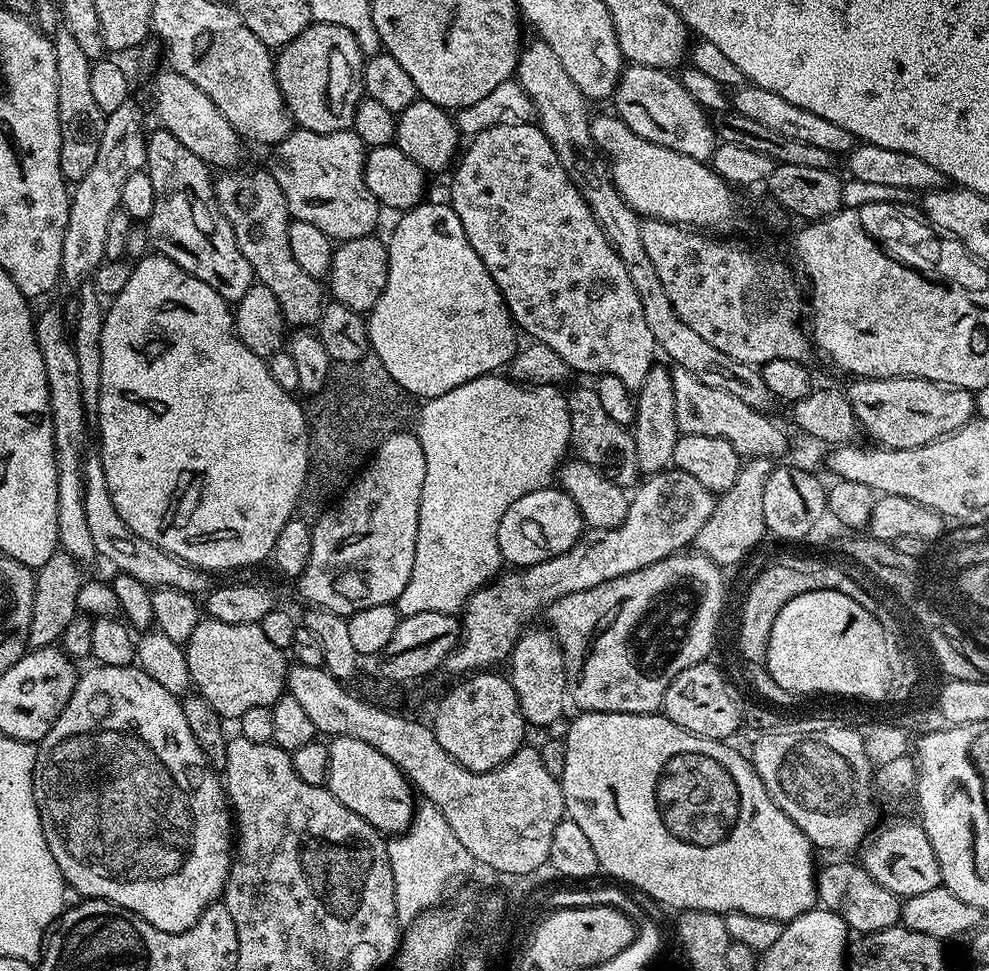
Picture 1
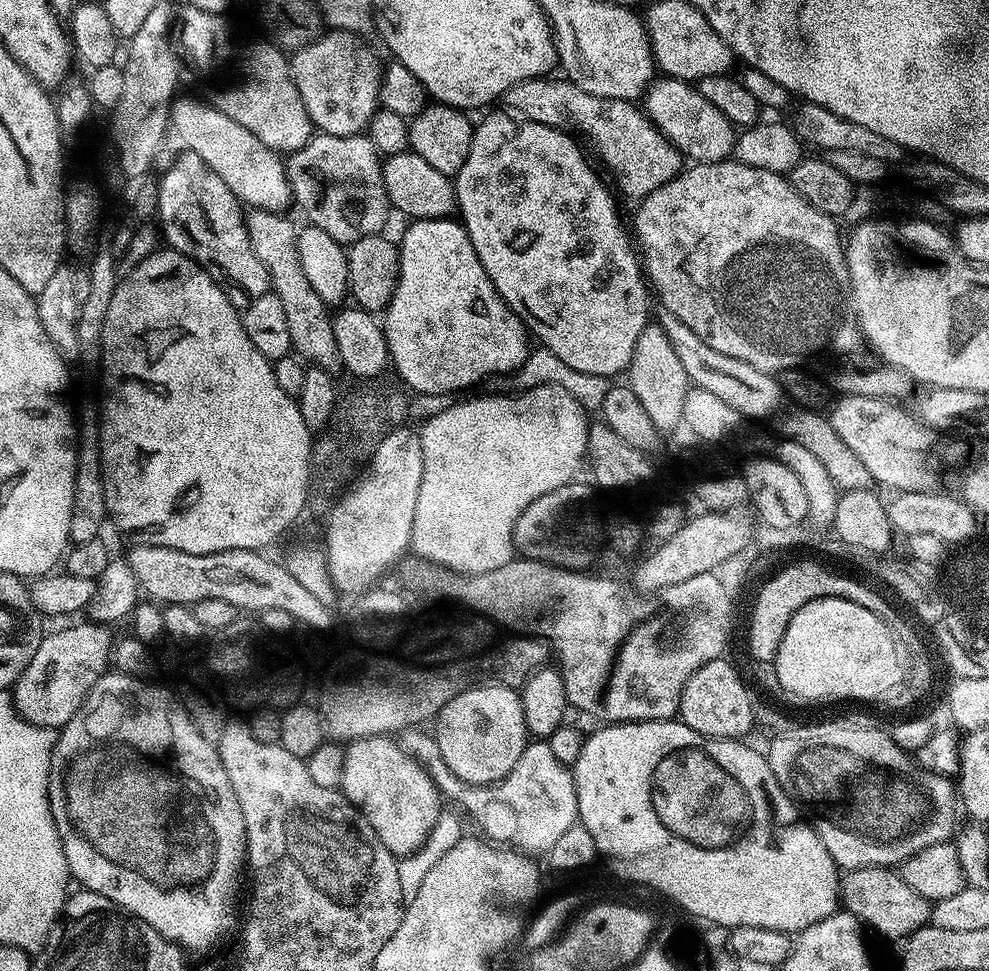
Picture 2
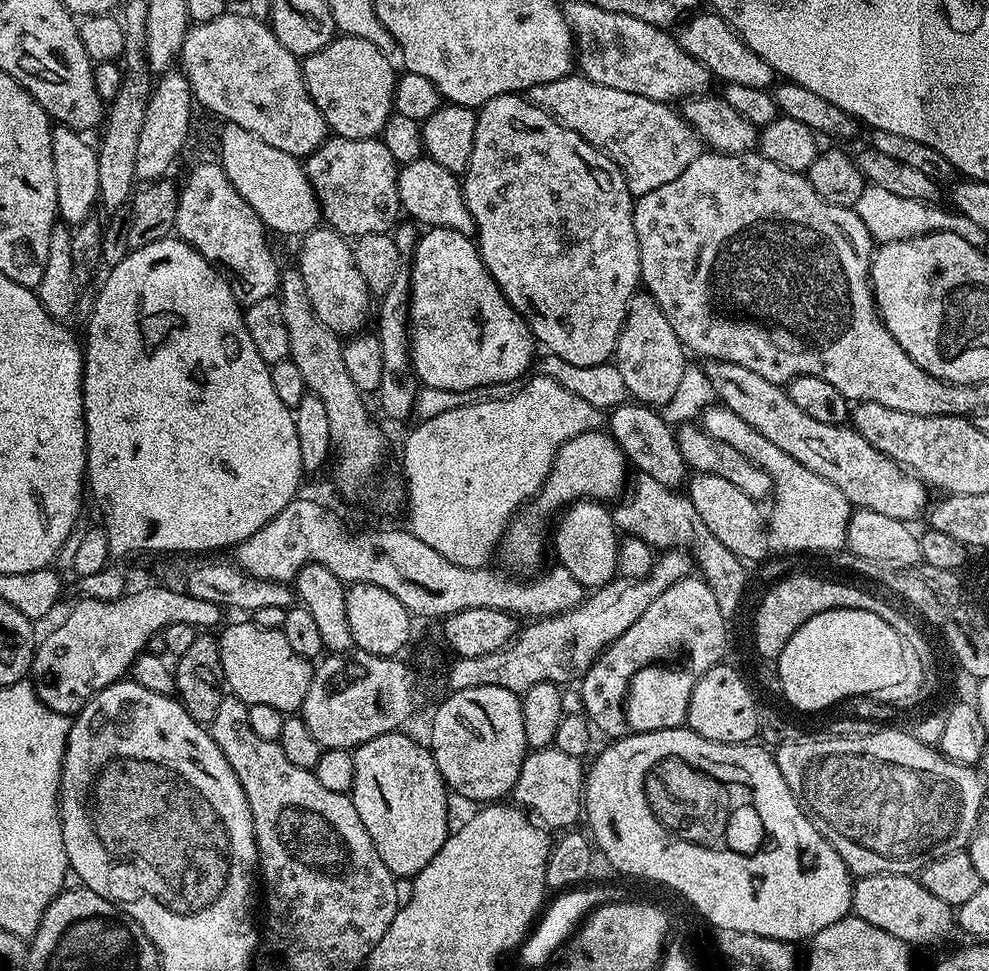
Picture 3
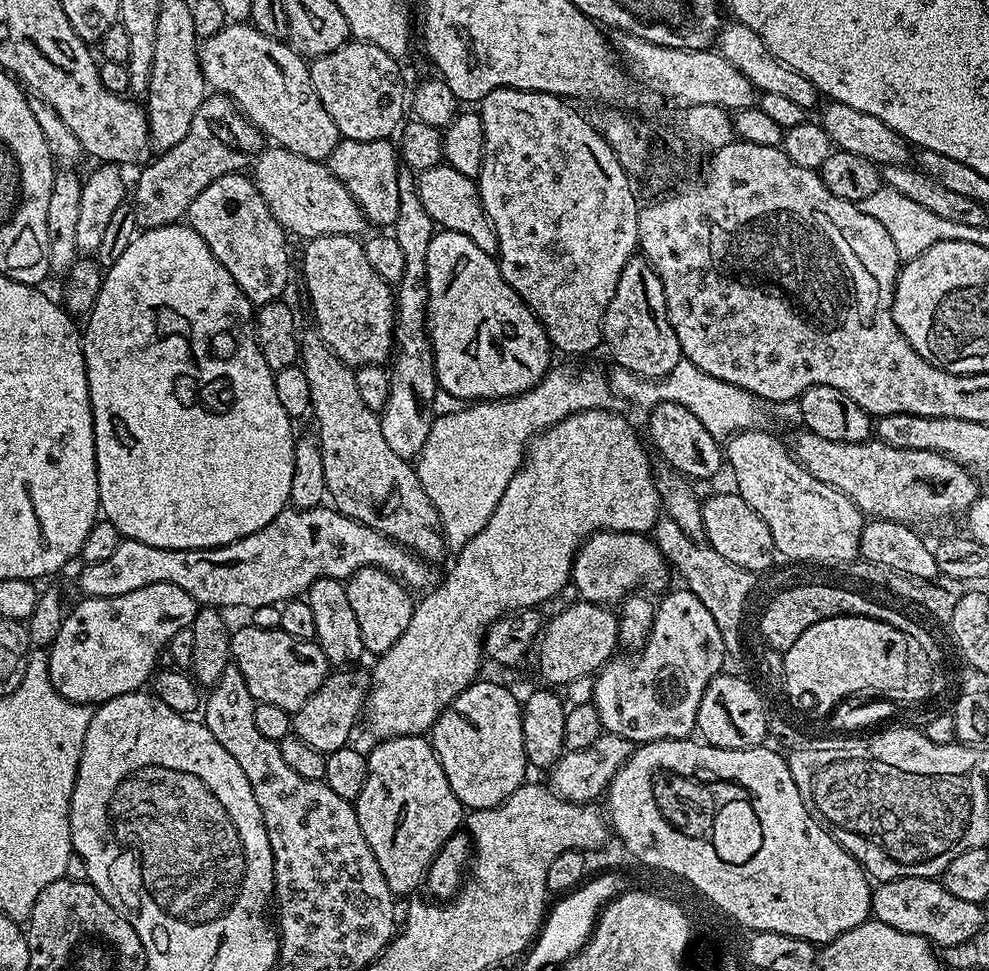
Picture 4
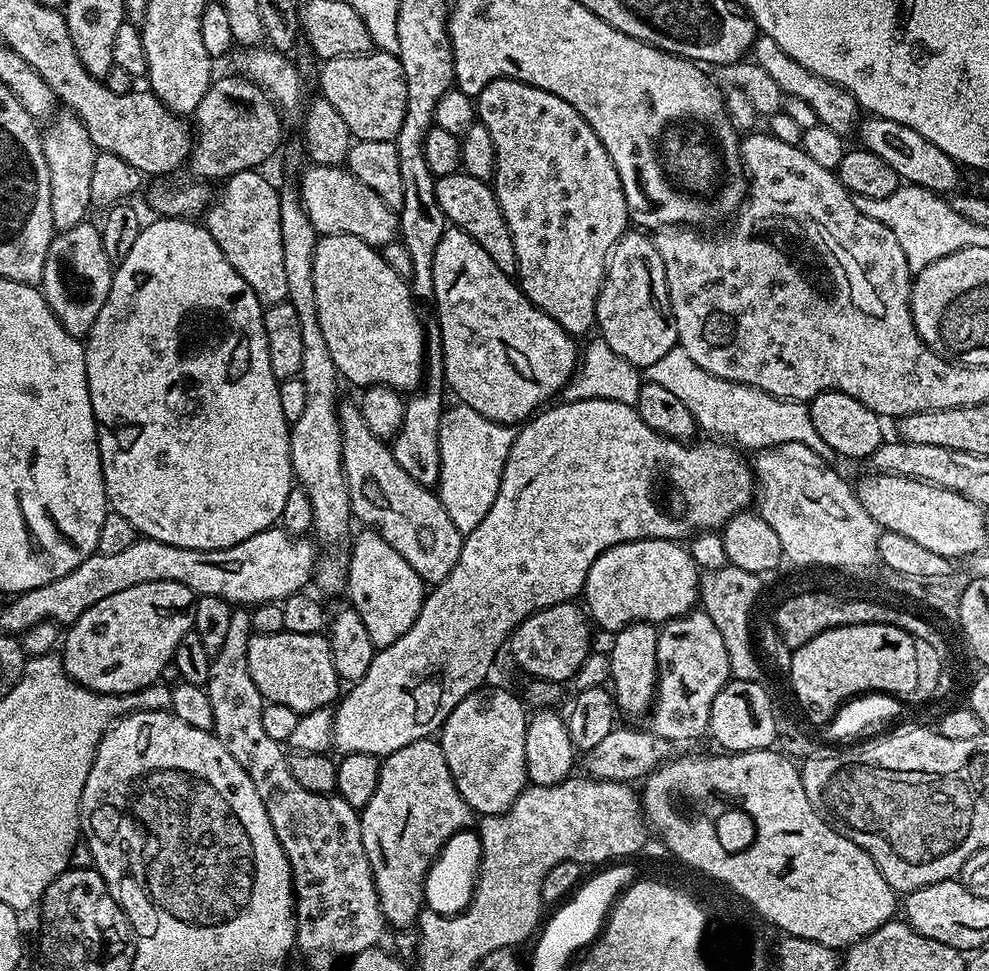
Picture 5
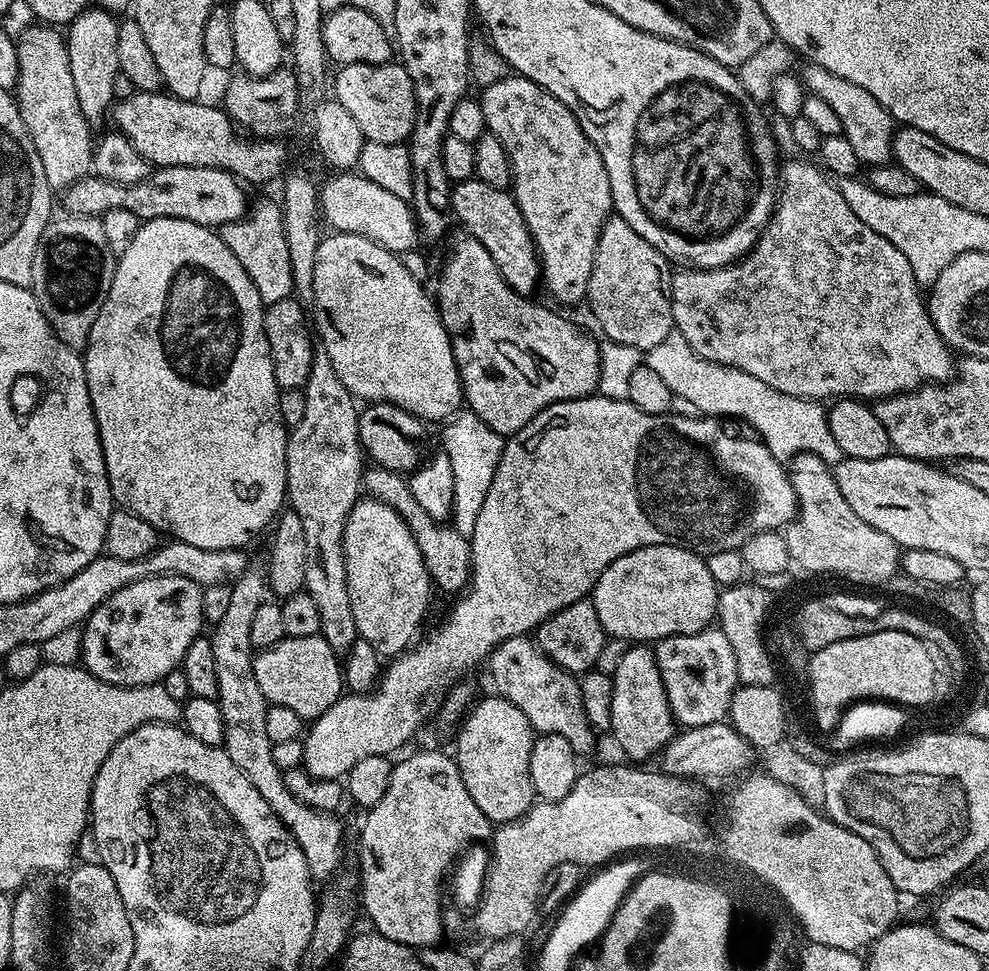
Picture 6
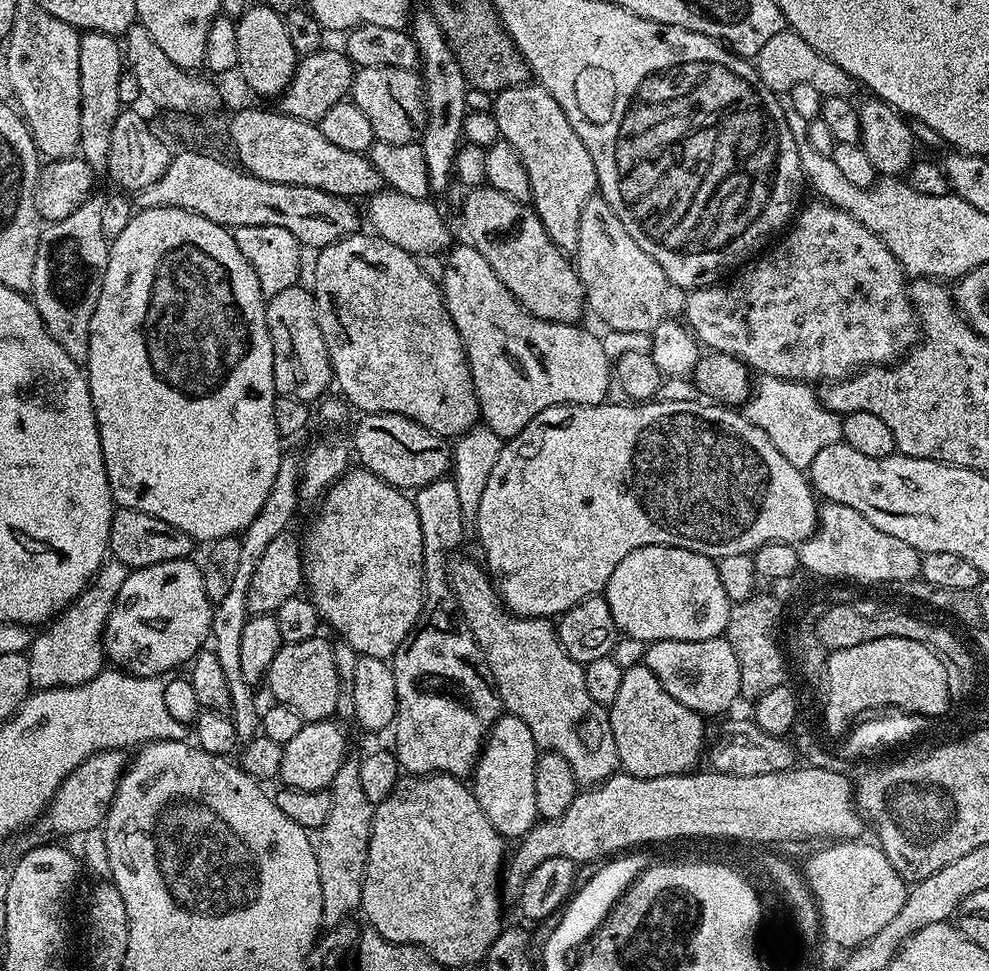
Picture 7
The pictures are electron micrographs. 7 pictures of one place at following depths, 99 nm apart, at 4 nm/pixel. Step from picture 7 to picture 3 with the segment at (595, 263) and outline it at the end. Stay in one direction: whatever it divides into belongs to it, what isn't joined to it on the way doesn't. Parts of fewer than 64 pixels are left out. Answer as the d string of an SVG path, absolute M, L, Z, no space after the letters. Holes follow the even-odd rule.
M647 290L637 291L628 304L614 357L618 374L622 374L622 382L626 382L629 397L649 406L662 406L670 402L678 390L678 382L682 382L686 367L684 356L686 349L674 334L674 326L666 322L666 314L662 314L658 302Z

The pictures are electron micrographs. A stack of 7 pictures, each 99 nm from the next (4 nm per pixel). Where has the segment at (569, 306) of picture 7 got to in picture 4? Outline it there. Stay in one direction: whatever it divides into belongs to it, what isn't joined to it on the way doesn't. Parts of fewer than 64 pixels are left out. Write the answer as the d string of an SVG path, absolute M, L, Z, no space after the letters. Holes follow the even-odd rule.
M442 162L430 170L419 173L416 189L422 207L426 209L426 214L430 214L433 225L449 232L466 234L466 238L470 238L470 242L474 242L474 246L478 246L478 250L482 250L490 257L497 255L498 238L494 234L494 226L484 212L480 201L480 189L473 177L458 174L458 170L454 170L449 164Z

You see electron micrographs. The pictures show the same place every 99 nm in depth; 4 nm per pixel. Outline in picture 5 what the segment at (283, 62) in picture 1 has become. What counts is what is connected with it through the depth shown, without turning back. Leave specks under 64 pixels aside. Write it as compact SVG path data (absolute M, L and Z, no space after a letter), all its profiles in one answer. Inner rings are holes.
M373 50L364 52L361 56L330 58L319 66L321 67L319 95L326 102L330 102L330 106L334 106L338 114L342 114L342 122L346 122L356 140L395 141L398 130L402 130L402 118L406 118L406 78L399 56Z

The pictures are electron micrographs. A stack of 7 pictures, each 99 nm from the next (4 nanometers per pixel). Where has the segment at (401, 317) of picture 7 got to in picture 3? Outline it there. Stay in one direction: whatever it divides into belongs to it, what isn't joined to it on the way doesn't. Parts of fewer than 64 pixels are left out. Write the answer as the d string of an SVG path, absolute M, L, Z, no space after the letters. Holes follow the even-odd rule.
M317 226L299 241L300 261L298 267L302 282L306 282L306 294L310 294L310 306L322 318L322 322L331 332L341 338L351 338L361 331L368 320L368 299L370 293L358 266L354 266L349 241L339 232L327 226Z

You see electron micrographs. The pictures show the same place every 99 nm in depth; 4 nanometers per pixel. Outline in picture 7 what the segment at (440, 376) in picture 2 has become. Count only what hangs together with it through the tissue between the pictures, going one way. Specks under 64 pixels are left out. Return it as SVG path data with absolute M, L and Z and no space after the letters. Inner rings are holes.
M467 242L449 247L444 262L444 305L464 343L481 421L501 438L511 438L542 410L559 404L603 404L608 400L610 361L599 335L580 328L579 323L559 324L531 316L498 282L490 262Z

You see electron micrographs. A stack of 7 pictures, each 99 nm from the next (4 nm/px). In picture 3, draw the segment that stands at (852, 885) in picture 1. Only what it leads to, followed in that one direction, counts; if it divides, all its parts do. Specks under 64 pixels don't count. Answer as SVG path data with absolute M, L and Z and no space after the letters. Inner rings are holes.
M874 874L859 877L852 886L852 912L870 922L870 926L878 926L878 930L894 934L894 938L909 946L932 944L954 928L953 905L930 894L930 890L926 890L915 875Z

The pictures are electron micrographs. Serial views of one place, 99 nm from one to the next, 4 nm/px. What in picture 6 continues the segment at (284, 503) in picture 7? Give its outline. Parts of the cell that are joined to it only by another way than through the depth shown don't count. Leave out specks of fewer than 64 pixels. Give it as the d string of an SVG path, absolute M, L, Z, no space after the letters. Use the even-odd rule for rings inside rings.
M249 566L239 578L231 581L231 585L230 602L226 605L226 614L222 614L222 622L214 625L210 632L210 639L214 646L214 669L218 673L218 694L215 701L220 708L224 723L222 747L230 758L230 762L234 762L234 766L238 766L238 770L242 770L242 774L246 774L246 778L250 778L254 790L258 790L258 794L262 794L266 806L270 806L270 810L274 810L274 814L288 827L288 833L296 839L302 854L306 854L306 866L310 870L313 881L320 882L336 868L336 859L340 856L340 835L343 834L344 828L335 820L337 817L333 813L307 808L302 802L298 802L298 798L294 798L294 794L290 794L290 790L286 790L284 773L274 762L272 754L274 746L270 742L270 738L266 738L266 714L270 705L268 699L262 694L262 689L258 686L258 678L254 678L254 649L250 638L250 625L254 614L258 611L258 606L262 606L266 602L265 569Z

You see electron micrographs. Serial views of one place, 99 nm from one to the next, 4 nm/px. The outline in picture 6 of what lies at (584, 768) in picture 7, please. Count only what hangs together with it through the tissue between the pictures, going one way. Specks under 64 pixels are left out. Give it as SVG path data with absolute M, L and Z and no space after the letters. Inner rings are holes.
M368 466L363 469L362 488L373 500L380 500L388 504L404 520L422 552L422 562L426 566L428 576L437 589L451 594L459 594L468 587L470 579L470 561L472 546L469 537L458 534L458 530L444 522L437 522L418 506L414 494L410 494L407 479L397 472L390 472L385 468ZM515 636L506 642L497 644L492 651L492 655L486 661L486 668L492 671L492 680L496 683L495 691L501 696L505 696L530 722L533 733L543 734L545 732L560 732L570 746L574 746L577 754L588 752L596 744L598 733L590 726L586 718L586 710L582 710L582 694L580 693L580 681L575 675L566 670L562 670L549 658L540 648L536 647L535 639L528 636Z

